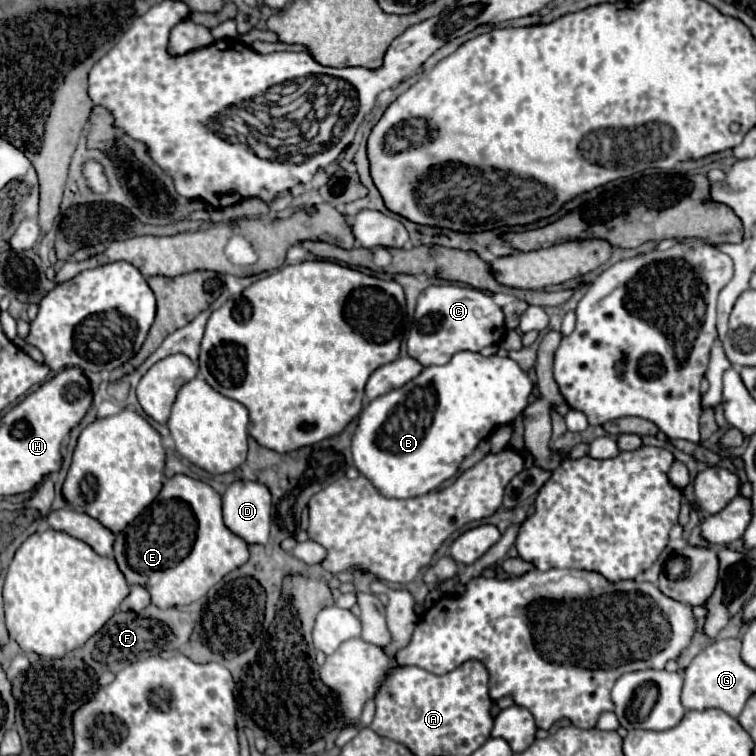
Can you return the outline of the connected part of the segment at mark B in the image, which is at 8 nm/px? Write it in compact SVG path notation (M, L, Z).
M460 351L446 365L432 365L408 381L404 387L394 389L370 401L358 421L352 437L352 459L360 475L364 475L384 497L410 499L434 491L442 481L450 479L464 457L486 439L496 425L506 425L516 419L528 405L534 385L528 375L510 357L482 357L480 353Z

